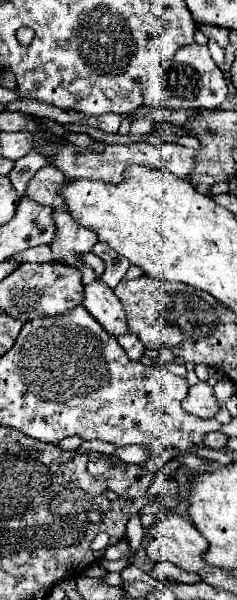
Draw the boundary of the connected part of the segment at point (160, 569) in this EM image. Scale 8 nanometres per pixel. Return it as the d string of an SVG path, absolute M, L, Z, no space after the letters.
M157 562L149 574L157 580L171 580L171 582L181 582L181 584L193 584L201 580L197 574L185 572L179 566L173 566L171 562Z

